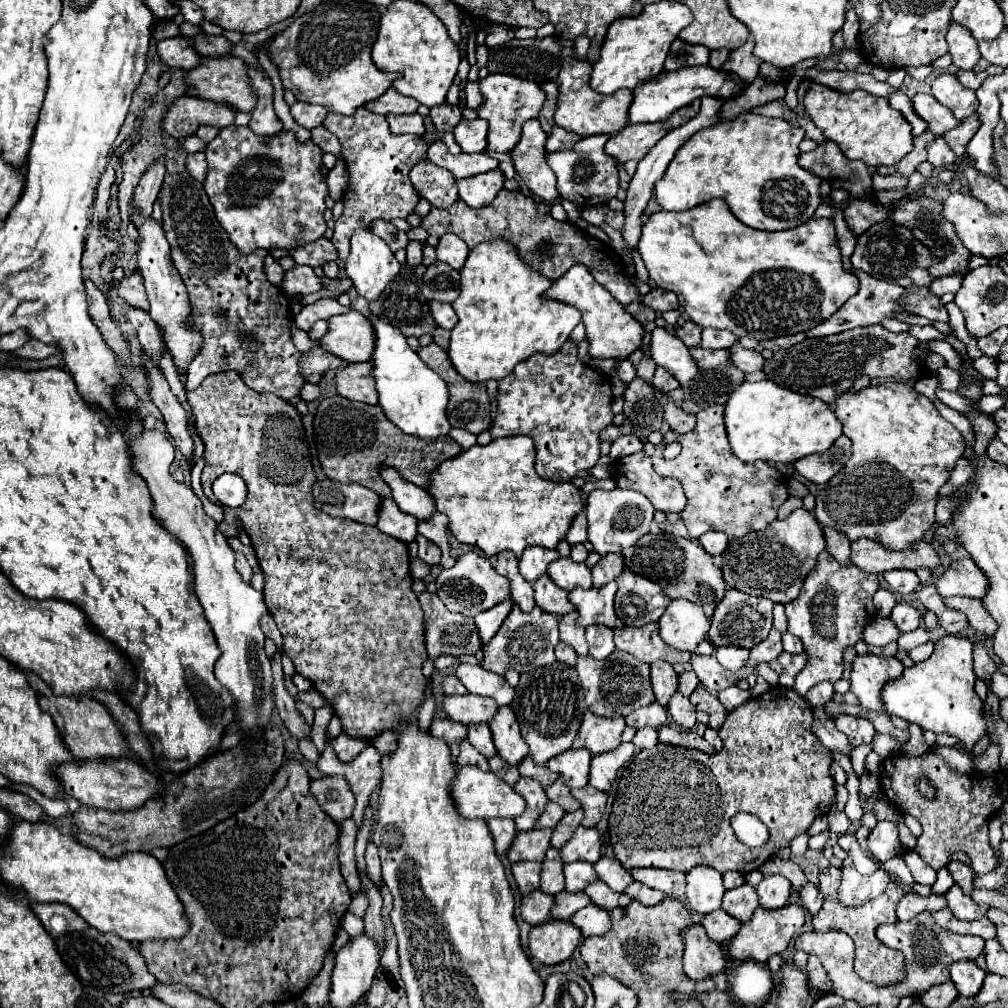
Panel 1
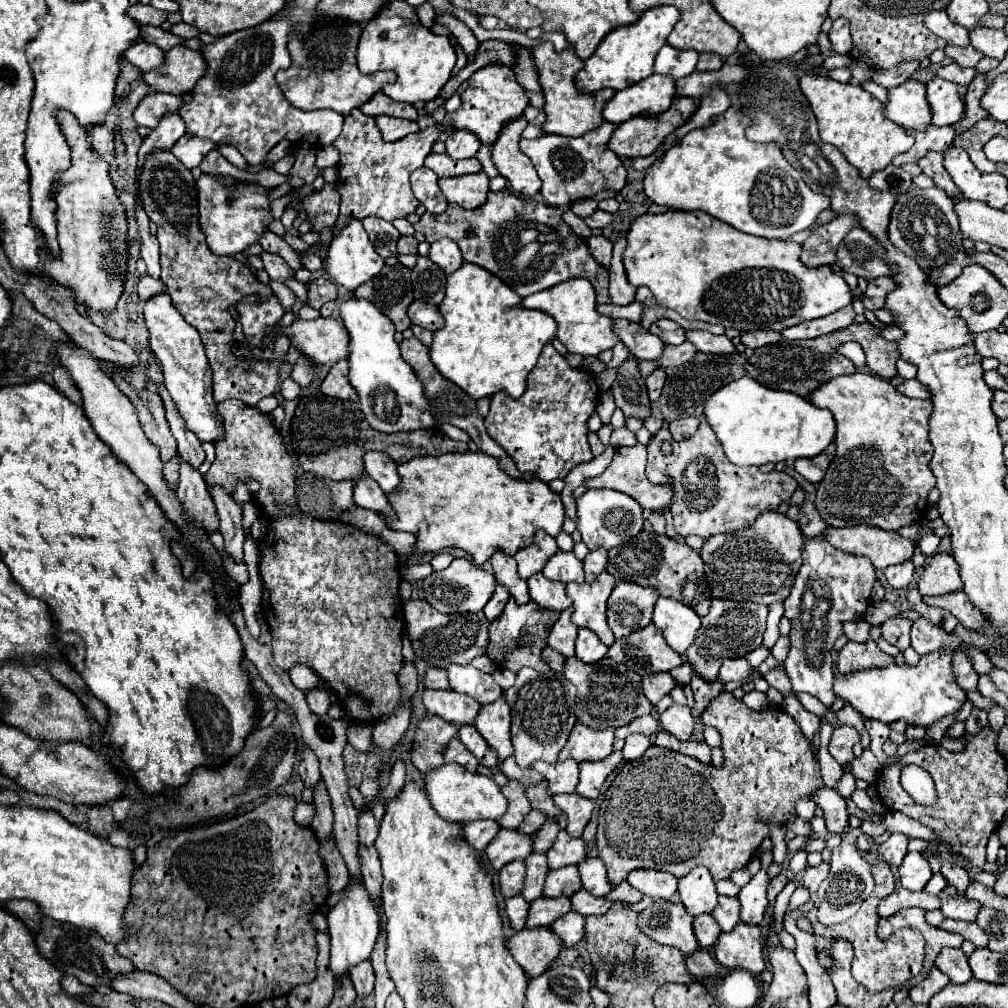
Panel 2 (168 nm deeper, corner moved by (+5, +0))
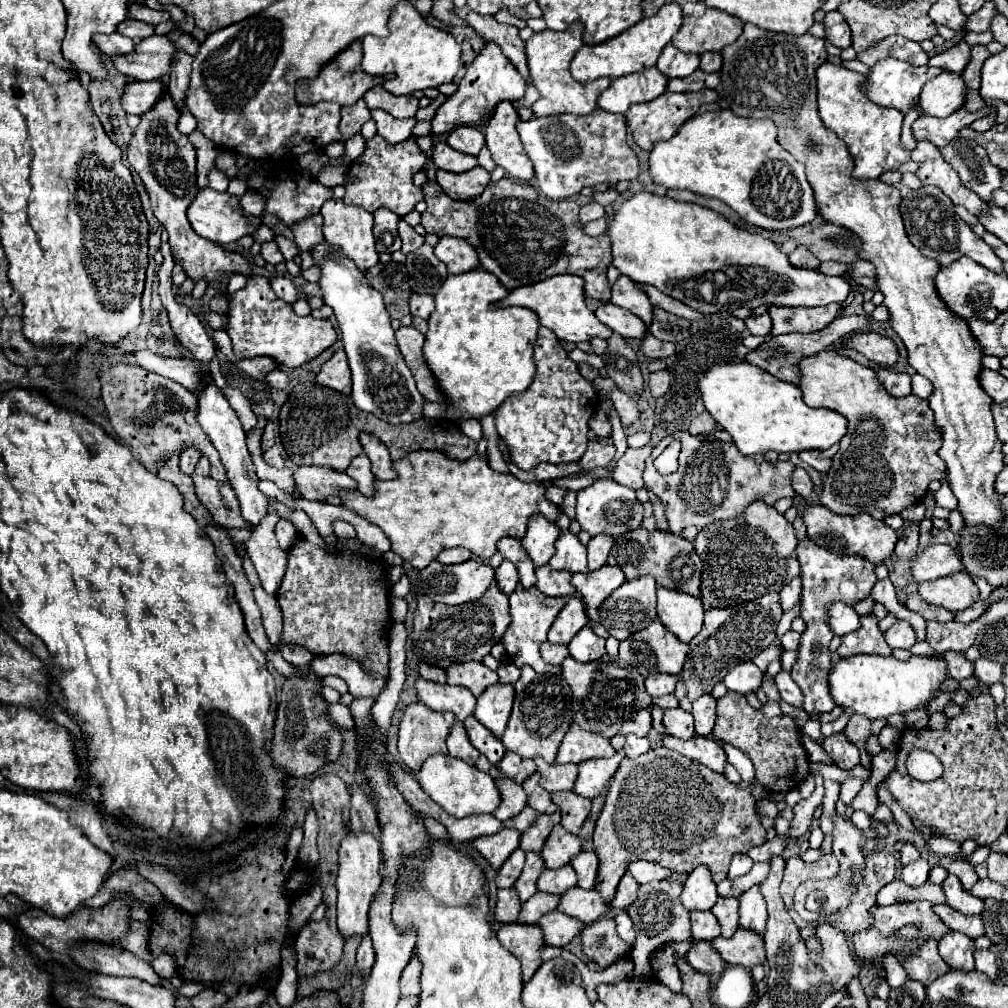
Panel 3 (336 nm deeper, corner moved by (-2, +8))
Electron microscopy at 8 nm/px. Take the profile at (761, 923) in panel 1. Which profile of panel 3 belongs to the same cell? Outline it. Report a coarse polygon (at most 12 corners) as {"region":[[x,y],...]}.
{"region":[[738,928],[712,946],[730,966],[766,962],[762,936]]}

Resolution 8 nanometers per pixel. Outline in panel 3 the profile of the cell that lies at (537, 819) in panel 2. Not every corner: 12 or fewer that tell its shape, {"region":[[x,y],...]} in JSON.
{"region":[[526,806],[516,818],[504,822],[508,828],[524,832],[534,824],[538,812]]}

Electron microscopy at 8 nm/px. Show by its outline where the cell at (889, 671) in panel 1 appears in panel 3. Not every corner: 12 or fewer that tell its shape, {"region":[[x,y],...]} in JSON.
{"region":[[874,614],[862,616],[860,630],[842,636],[840,658],[892,654]]}

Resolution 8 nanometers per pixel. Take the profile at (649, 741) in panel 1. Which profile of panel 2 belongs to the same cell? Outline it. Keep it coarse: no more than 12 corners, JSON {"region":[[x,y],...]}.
{"region":[[645,734],[625,738],[623,760],[641,758],[651,746]]}

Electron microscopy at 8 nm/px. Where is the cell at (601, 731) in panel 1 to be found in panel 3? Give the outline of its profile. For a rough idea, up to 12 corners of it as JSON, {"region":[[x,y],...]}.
{"region":[[572,724],[556,762],[610,758],[610,738]]}

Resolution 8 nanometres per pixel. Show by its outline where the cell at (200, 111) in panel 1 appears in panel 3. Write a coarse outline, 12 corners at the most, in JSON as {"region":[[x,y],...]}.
{"region":[[162,80],[130,82],[128,114],[146,114],[164,94]]}

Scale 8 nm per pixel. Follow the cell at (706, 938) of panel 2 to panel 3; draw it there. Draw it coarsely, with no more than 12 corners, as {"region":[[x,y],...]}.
{"region":[[690,912],[692,940],[714,940],[720,924],[712,912]]}

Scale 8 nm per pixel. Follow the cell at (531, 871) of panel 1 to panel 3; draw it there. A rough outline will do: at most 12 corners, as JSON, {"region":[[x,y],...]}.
{"region":[[522,848],[510,854],[498,872],[498,888],[512,888],[524,868]]}

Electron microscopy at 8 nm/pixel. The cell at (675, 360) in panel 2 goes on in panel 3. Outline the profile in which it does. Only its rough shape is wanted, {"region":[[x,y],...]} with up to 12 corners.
{"region":[[652,334],[640,344],[648,358],[668,358],[674,342],[662,342]]}

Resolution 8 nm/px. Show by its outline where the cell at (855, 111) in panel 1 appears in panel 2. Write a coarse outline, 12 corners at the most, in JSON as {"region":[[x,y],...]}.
{"region":[[807,72],[821,140],[859,176],[915,142],[859,84]]}

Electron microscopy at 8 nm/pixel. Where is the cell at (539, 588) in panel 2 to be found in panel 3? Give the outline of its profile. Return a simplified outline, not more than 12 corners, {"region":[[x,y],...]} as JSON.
{"region":[[536,568],[536,588],[548,596],[574,596],[572,572]]}

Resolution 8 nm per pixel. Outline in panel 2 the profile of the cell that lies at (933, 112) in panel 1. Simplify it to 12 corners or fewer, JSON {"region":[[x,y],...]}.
{"region":[[925,84],[887,90],[883,114],[907,130],[925,130]]}

